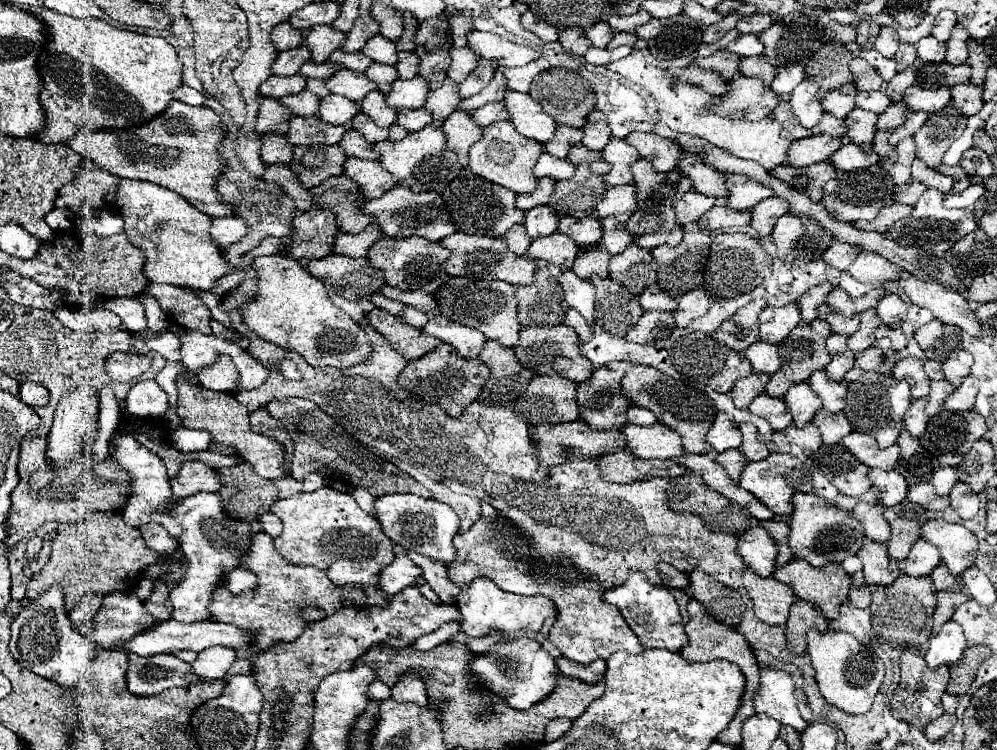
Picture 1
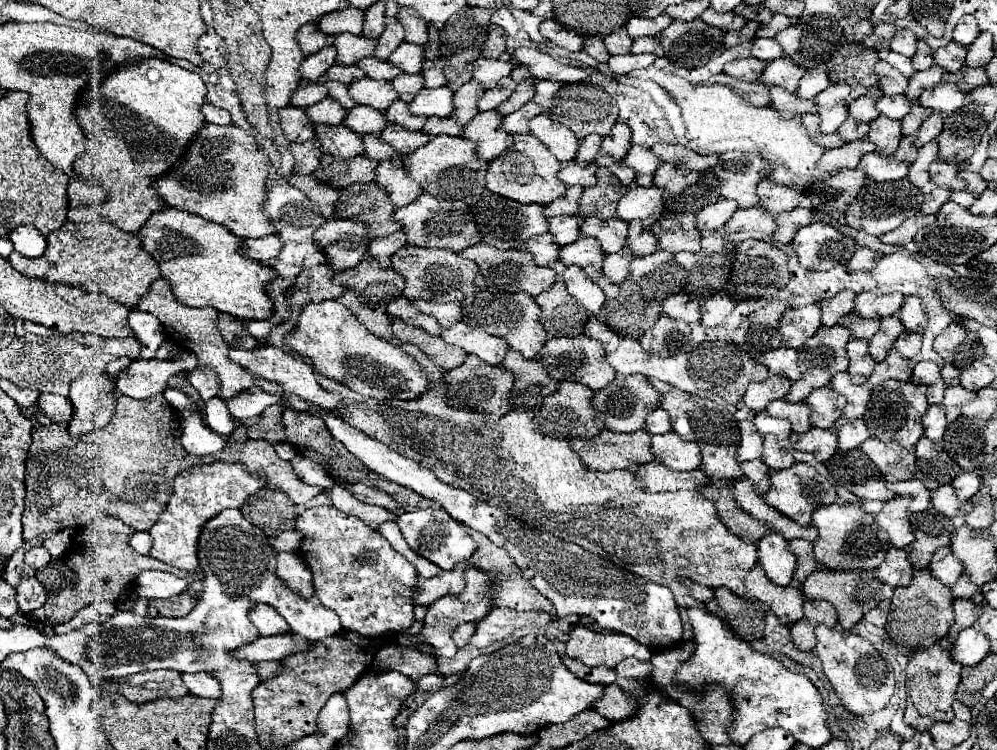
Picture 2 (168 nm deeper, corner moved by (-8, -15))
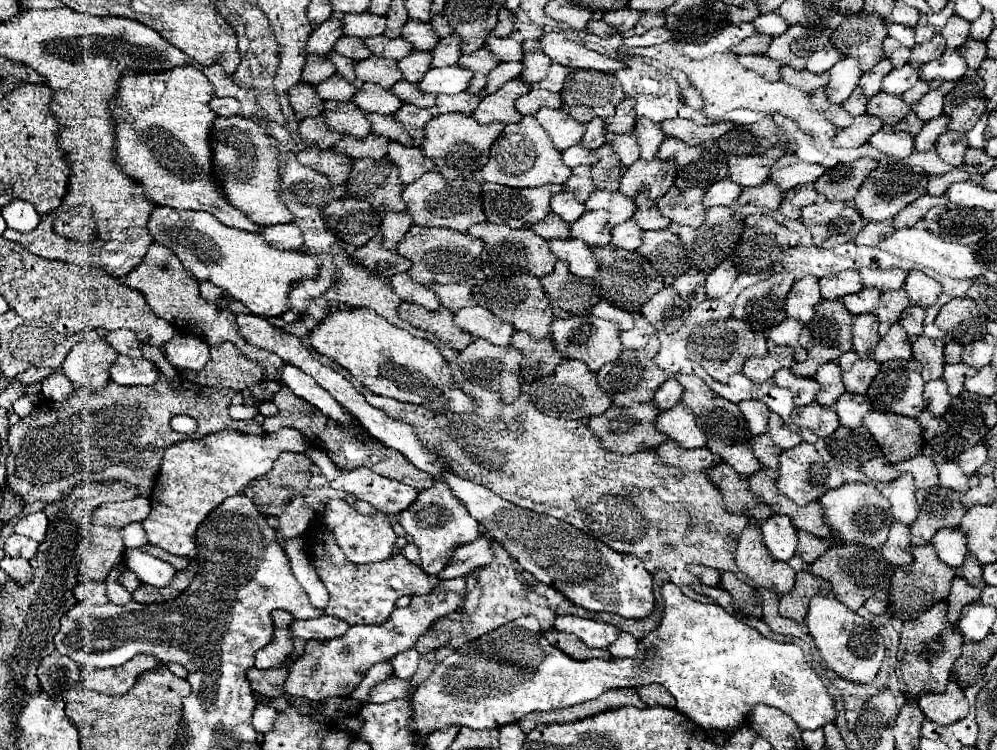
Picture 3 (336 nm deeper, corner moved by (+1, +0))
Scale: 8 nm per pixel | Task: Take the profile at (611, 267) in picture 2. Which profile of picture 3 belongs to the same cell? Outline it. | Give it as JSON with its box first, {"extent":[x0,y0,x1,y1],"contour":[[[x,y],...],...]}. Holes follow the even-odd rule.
{"extent":[610,218,642,250],"contour":[[[630,218],[624,224],[618,224],[612,228],[612,242],[610,246],[622,248],[622,250],[636,250],[642,244],[642,230],[638,224]]]}

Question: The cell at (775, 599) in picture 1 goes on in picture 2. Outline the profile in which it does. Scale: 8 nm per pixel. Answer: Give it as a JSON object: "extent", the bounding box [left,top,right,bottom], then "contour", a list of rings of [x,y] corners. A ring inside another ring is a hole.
{"extent":[745,563,803,625],"contour":[[[755,563],[753,569],[747,573],[745,577],[745,589],[759,601],[767,603],[775,615],[779,617],[779,621],[783,625],[791,625],[795,621],[799,621],[803,617],[803,593],[801,589],[795,585],[777,585],[771,579],[767,579],[761,563]]]}

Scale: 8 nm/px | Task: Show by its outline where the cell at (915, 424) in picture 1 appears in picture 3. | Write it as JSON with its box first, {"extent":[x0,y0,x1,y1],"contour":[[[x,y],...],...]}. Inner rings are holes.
{"extent":[924,380,950,416],"contour":[[[934,380],[928,382],[924,388],[924,396],[926,396],[926,410],[932,412],[934,416],[942,416],[946,412],[946,408],[950,406],[950,394],[946,390],[944,380]]]}

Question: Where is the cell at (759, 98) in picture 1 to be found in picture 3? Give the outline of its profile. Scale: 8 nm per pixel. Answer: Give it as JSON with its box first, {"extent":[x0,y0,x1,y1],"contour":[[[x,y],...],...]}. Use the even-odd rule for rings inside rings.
{"extent":[780,66,828,92],"contour":[[[782,66],[780,70],[780,78],[802,90],[802,92],[816,92],[818,88],[824,88],[826,82],[828,82],[828,76],[826,74],[812,74],[812,72],[806,72],[806,70],[794,70],[790,66]]]}

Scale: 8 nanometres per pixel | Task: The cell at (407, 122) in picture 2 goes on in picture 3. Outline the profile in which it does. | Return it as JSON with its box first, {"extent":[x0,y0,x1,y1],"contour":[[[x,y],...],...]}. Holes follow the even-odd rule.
{"extent":[392,80,436,108],"contour":[[[398,80],[398,84],[394,84],[392,90],[394,90],[394,96],[398,96],[402,102],[414,104],[418,108],[432,108],[436,100],[434,94],[424,94],[418,90],[416,84],[410,84],[406,80]]]}

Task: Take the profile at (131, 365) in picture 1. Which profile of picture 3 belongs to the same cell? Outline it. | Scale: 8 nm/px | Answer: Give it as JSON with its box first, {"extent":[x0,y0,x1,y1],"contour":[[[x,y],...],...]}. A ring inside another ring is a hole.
{"extent":[110,354,158,386],"contour":[[[120,354],[110,368],[110,378],[122,386],[150,386],[158,382],[158,376],[158,366],[142,356],[130,358]]]}

